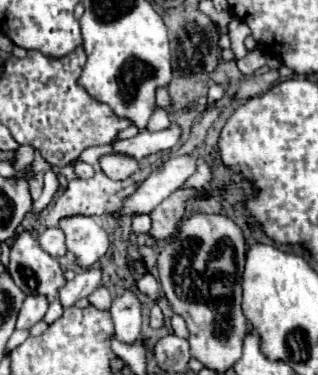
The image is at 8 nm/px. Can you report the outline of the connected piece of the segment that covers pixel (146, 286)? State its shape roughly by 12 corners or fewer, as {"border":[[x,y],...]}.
{"border":[[144,274],[136,286],[152,302],[160,298],[160,282]]}

